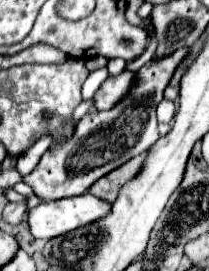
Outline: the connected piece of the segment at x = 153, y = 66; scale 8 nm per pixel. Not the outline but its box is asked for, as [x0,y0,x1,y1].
[23,47,189,201]

